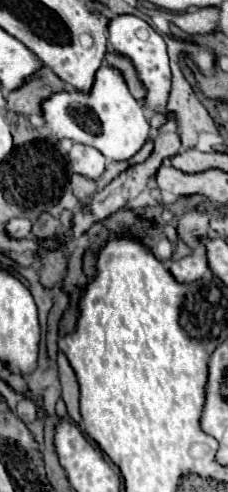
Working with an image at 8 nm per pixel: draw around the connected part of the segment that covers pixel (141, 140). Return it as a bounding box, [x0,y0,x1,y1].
[43,65,149,161]

